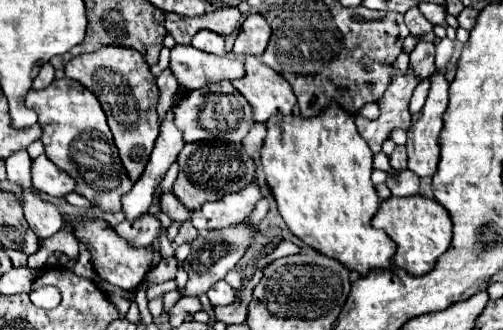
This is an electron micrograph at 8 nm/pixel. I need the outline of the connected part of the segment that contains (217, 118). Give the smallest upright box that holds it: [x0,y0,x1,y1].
[174,81,254,143]

